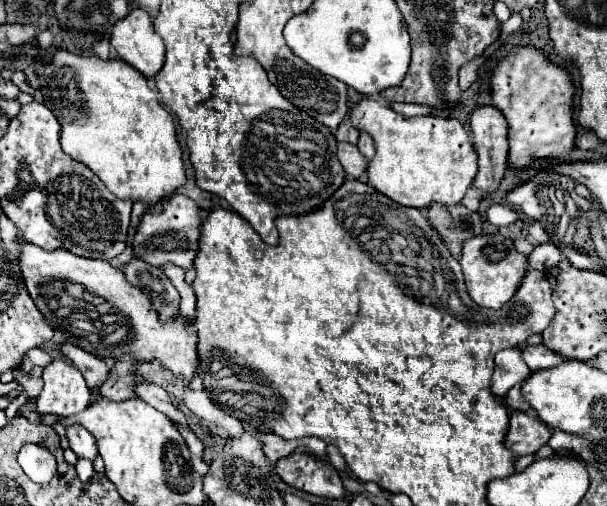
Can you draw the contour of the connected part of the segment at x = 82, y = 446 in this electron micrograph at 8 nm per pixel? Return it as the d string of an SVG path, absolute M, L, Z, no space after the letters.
M68 427L66 435L68 435L68 441L70 441L70 449L78 457L96 461L96 457L100 453L98 453L98 447L96 447L96 437L90 431L86 431L84 427Z

